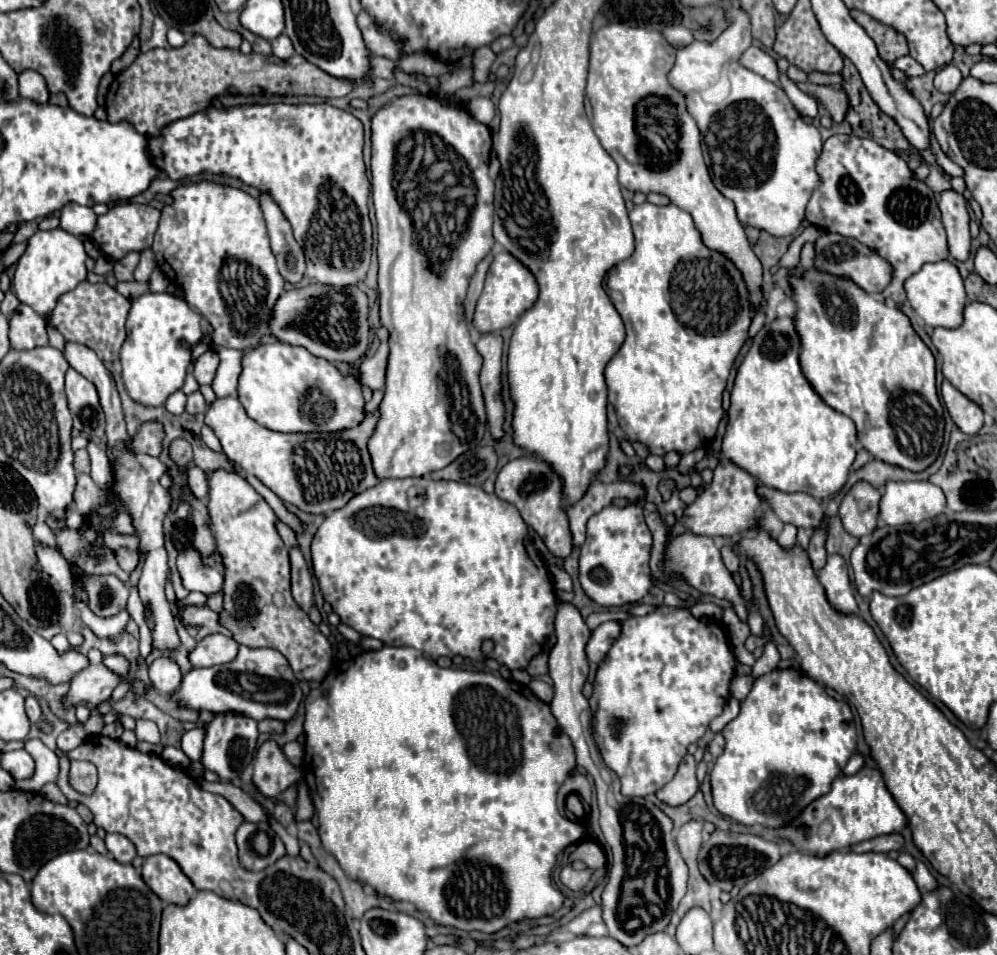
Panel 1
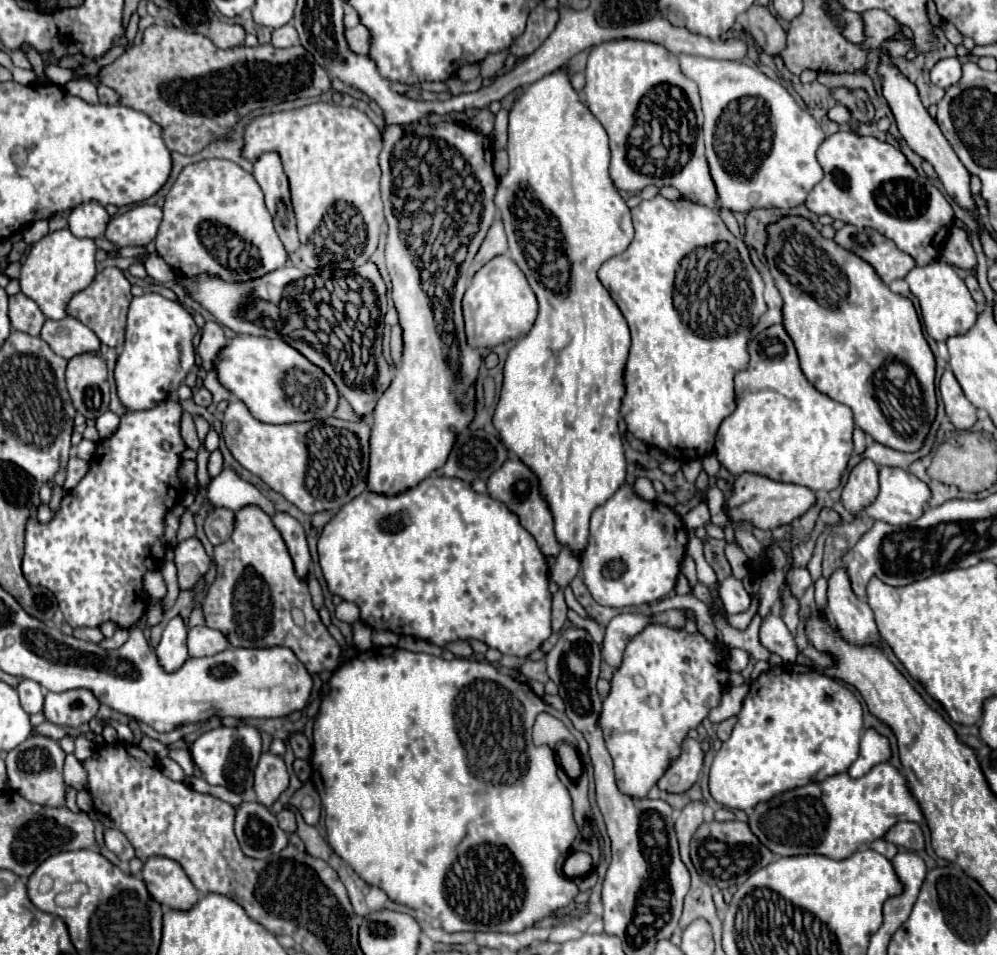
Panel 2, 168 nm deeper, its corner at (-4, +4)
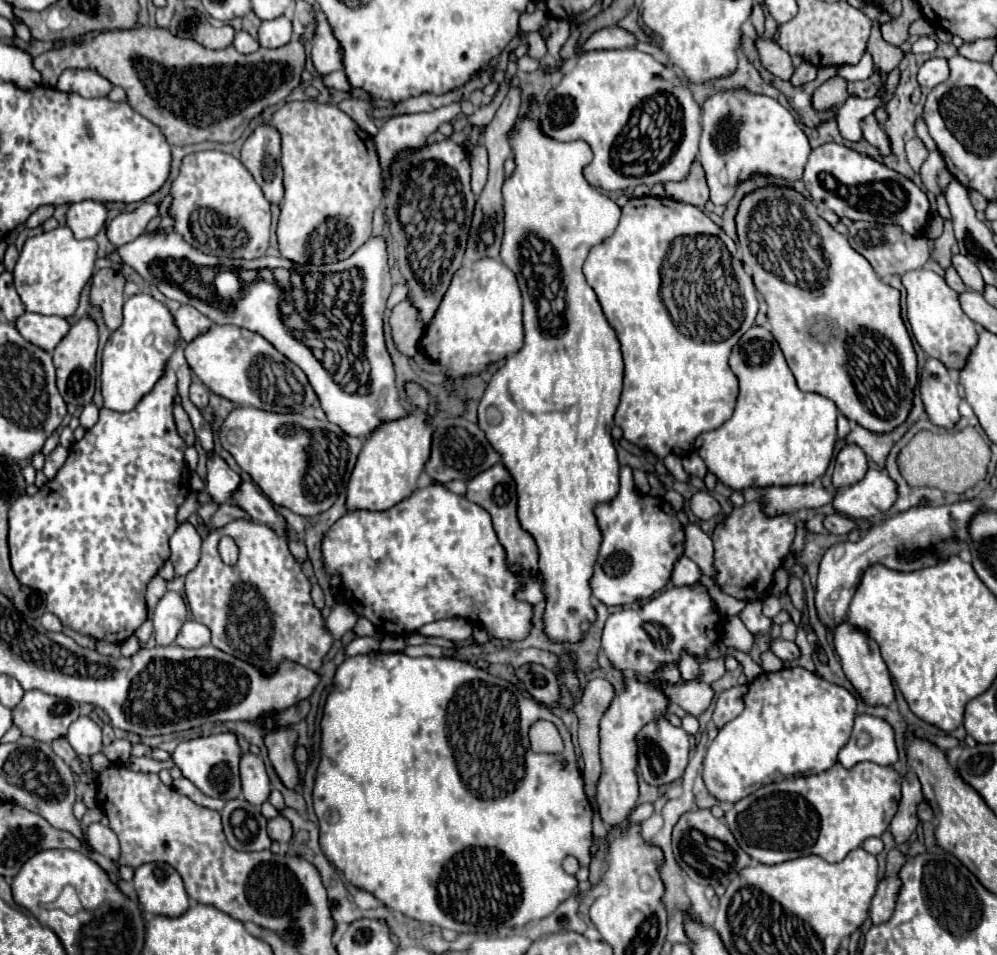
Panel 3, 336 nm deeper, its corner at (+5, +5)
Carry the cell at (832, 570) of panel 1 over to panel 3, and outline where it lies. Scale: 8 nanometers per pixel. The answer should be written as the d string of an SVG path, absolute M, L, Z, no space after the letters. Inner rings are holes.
M849 622L835 626L831 630L831 634L833 634L841 664L843 664L843 672L845 672L847 680L853 684L853 688L857 690L857 694L861 696L861 700L869 706L879 706L879 704L891 706L895 702L895 690L893 690L889 670L887 670L887 666L879 654L879 646L865 632L853 628Z

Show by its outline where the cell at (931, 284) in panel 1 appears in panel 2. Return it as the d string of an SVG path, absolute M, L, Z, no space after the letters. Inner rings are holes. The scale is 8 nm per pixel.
M932 261L926 267L914 267L906 275L906 283L910 285L912 295L918 297L918 301L920 301L922 319L924 319L926 331L932 339L946 341L950 335L966 333L974 325L974 321L978 317L976 301L968 293L966 283L952 269L952 265L948 265L944 261Z

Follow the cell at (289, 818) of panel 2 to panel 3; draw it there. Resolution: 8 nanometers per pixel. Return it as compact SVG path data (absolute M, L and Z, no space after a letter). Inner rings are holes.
M277 816L277 818L269 820L267 832L269 832L269 838L275 840L275 842L279 842L279 844L281 842L289 842L291 840L291 834L293 834L289 820L283 818L283 816Z

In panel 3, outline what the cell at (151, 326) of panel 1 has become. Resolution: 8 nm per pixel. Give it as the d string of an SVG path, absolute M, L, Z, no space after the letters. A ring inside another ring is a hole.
M149 294L127 298L123 304L123 324L109 336L109 342L103 348L101 394L105 408L117 412L129 412L135 408L135 404L151 392L155 382L163 376L163 368L171 358L177 340L181 340L181 336L165 304Z

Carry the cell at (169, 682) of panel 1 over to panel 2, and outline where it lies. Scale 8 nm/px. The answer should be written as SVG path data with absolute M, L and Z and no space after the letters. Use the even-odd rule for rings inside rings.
M174 617L160 639L160 645L156 647L156 657L160 661L160 667L168 673L178 671L186 659L188 659L188 649L186 649L186 633L188 627L182 623L180 617Z

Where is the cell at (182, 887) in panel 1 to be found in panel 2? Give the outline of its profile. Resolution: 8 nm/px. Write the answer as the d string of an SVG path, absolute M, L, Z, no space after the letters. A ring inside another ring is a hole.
M150 857L144 863L142 877L156 901L172 909L190 909L198 901L198 889L184 869L168 857Z

